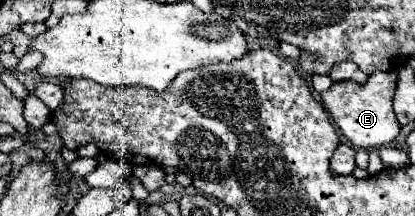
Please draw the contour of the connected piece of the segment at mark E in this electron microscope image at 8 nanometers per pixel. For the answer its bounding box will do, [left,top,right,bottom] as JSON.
[321,71,399,149]

